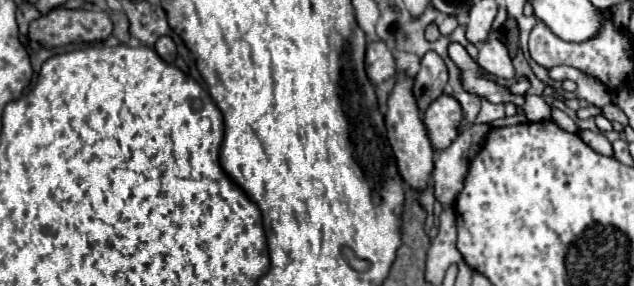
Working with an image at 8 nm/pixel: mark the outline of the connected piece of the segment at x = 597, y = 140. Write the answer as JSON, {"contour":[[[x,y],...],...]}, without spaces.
{"contour":[[[580,130],[578,136],[592,148],[596,150],[598,154],[604,154],[604,156],[612,156],[612,144],[610,140],[602,134],[602,132],[592,132],[592,130]]]}

